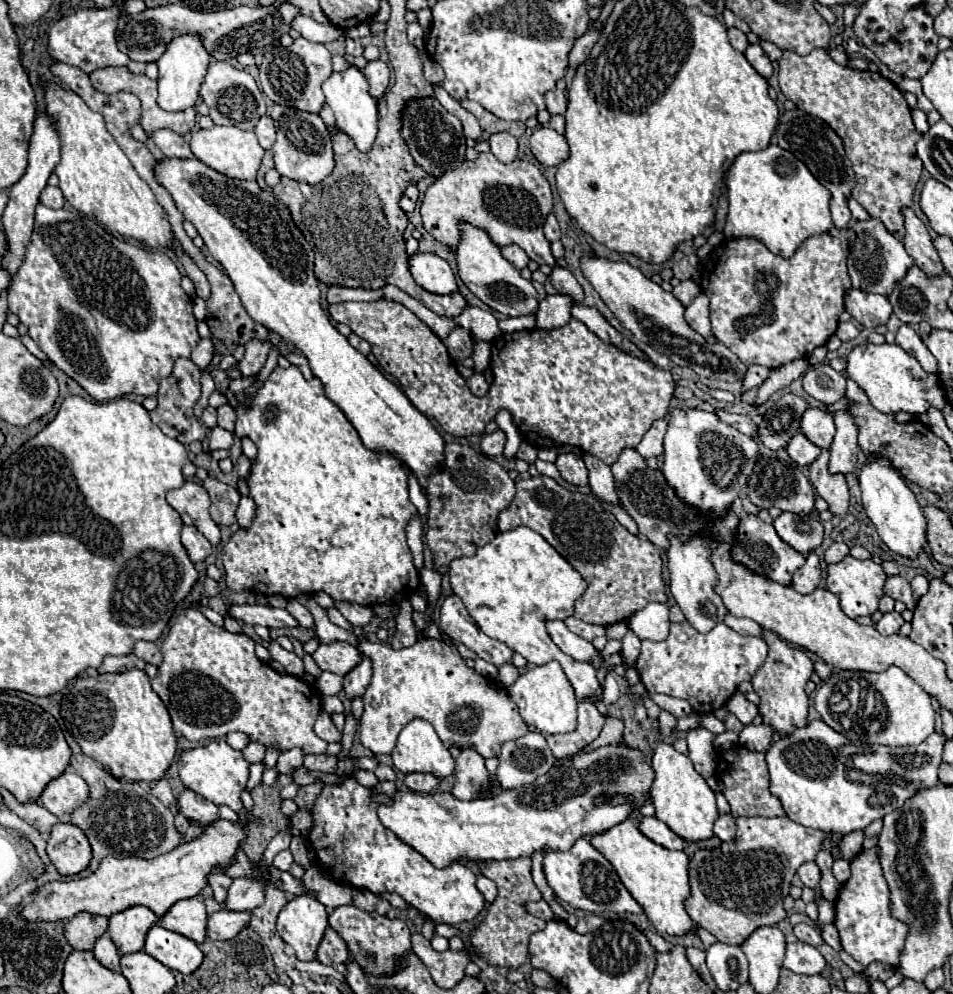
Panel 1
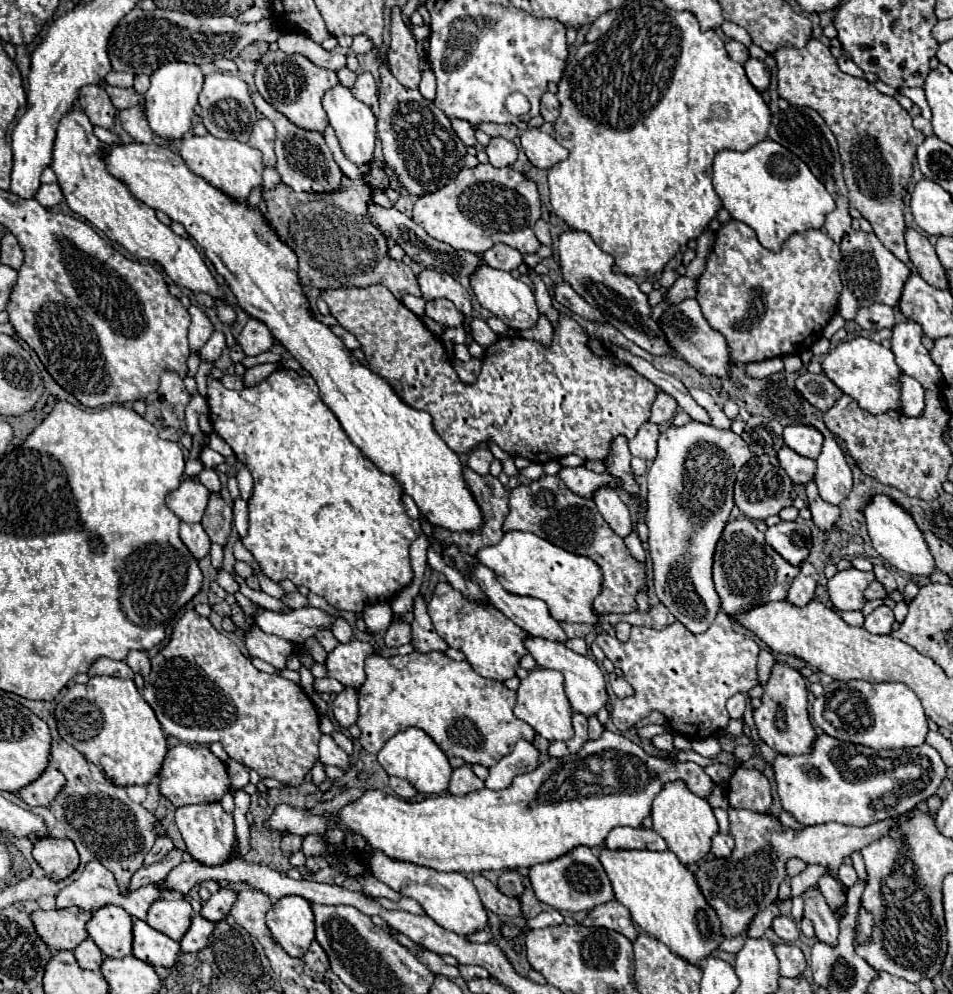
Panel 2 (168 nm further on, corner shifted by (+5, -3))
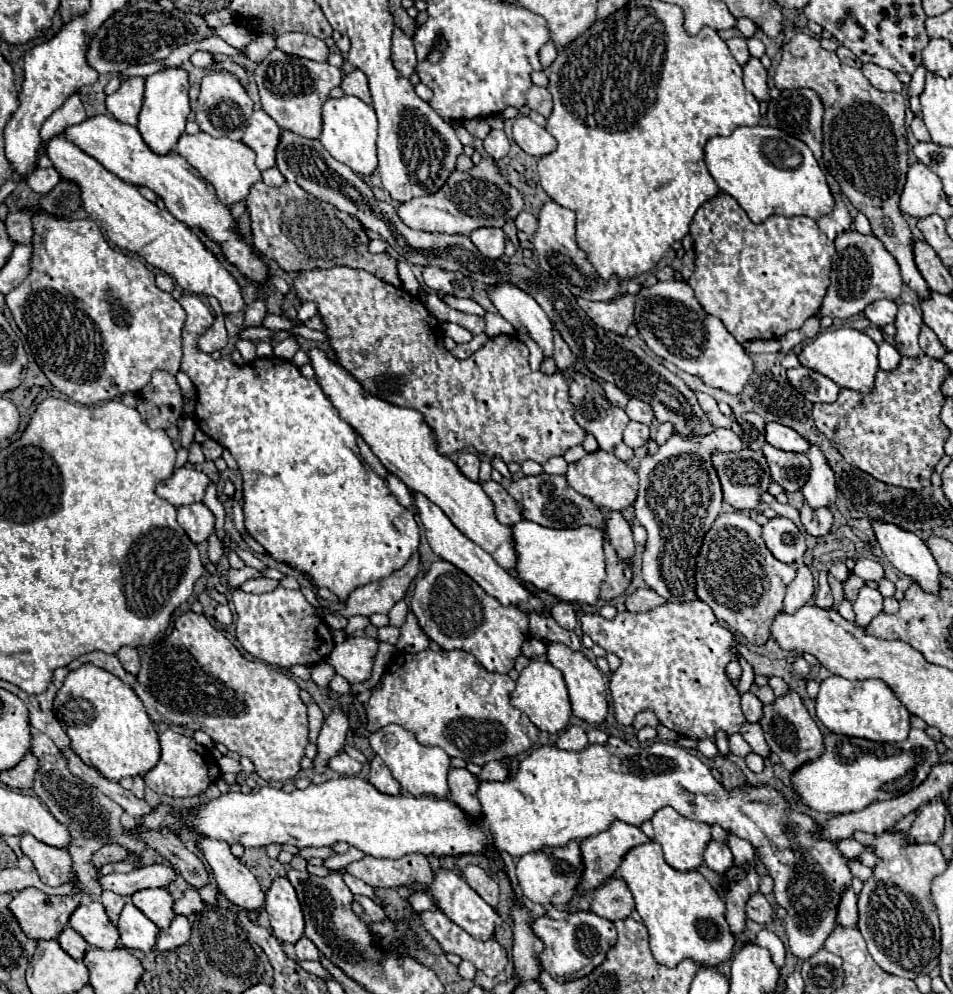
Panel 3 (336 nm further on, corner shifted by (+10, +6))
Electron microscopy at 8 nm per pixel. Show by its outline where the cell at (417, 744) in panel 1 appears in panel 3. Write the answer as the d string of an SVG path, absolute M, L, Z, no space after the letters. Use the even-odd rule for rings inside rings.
M388 724L384 728L380 728L378 732L374 732L368 738L372 750L384 760L384 764L390 768L392 776L400 782L400 786L414 794L426 794L426 796L436 796L436 798L446 798L450 788L446 782L446 774L450 770L450 756L442 750L442 748L432 748L432 746L422 746L416 740L416 734L412 734L410 730L404 730L398 724Z

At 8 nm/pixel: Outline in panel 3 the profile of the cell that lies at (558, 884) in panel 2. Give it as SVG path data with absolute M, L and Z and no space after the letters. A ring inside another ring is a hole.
M568 842L562 848L544 848L542 852L526 854L520 858L516 866L516 876L518 876L522 892L532 902L540 902L540 904L550 902L554 906L566 904L578 892L582 874L584 874L584 860L582 860L578 842Z

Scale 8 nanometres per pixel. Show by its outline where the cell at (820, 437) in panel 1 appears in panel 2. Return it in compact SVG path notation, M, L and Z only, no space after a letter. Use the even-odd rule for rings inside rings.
M789 425L783 429L783 443L785 443L785 447L793 449L795 453L799 453L803 457L817 459L817 455L821 453L823 435L813 427Z

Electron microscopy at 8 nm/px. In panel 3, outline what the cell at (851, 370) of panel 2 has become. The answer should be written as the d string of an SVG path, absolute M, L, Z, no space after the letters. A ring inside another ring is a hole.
M840 328L840 330L828 330L818 334L812 342L808 342L802 352L798 354L800 362L806 368L812 368L830 380L834 380L842 388L850 388L862 394L870 394L874 380L876 380L876 370L880 370L876 358L878 358L878 344L864 332L856 328Z

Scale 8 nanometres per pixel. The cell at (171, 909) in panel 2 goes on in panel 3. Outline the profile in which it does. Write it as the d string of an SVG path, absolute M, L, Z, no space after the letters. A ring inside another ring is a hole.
M148 888L148 890L138 890L132 894L132 902L138 910L142 910L158 928L168 928L172 918L172 894L166 888Z

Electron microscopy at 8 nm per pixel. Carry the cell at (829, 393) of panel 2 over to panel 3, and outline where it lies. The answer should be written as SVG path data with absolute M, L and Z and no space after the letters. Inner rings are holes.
M804 366L788 370L788 380L810 402L834 402L840 392L840 386L834 384L830 378Z

